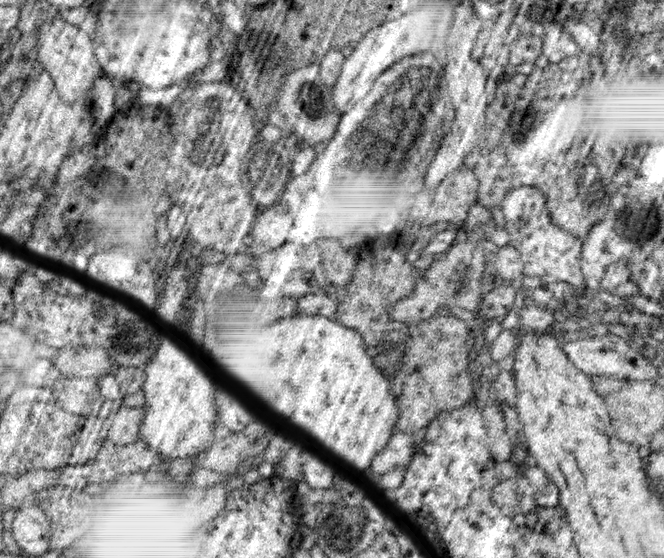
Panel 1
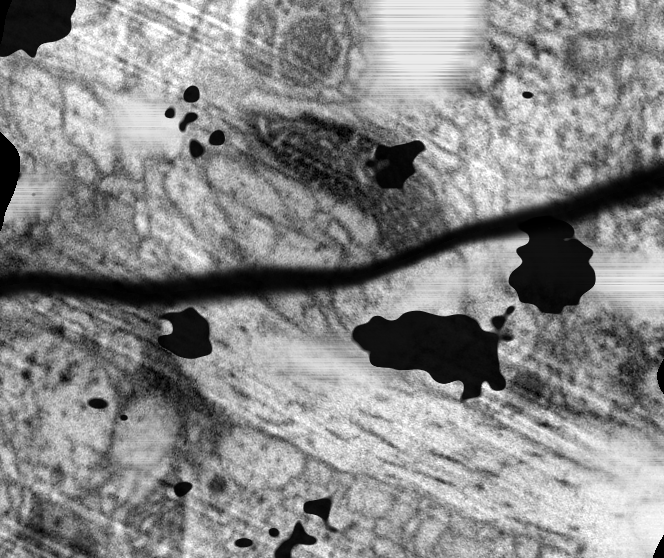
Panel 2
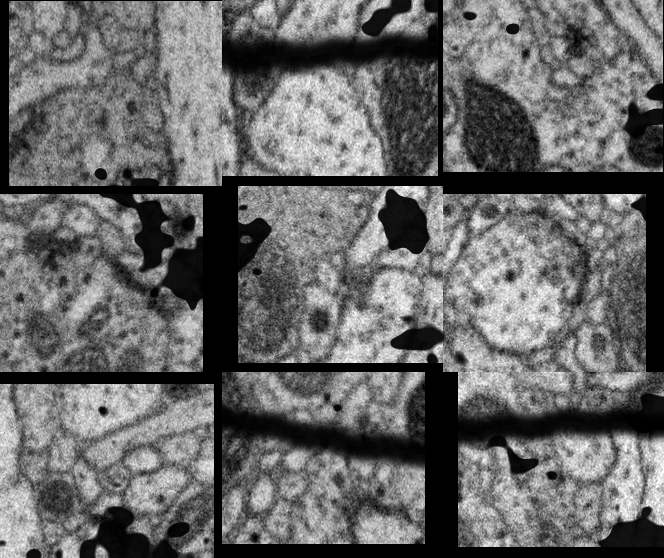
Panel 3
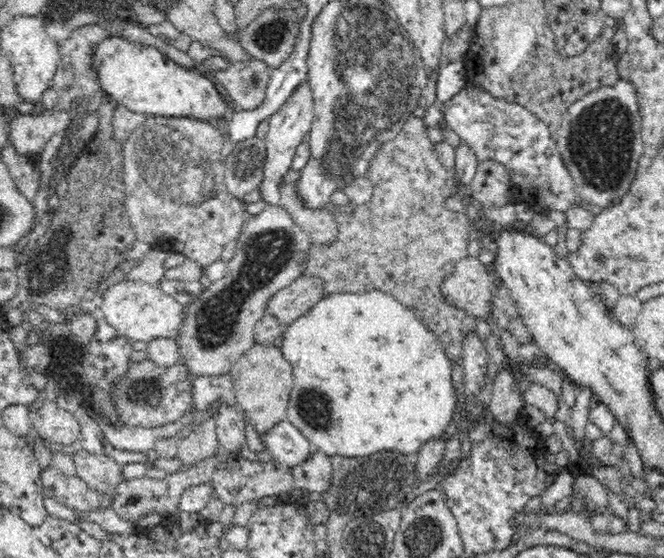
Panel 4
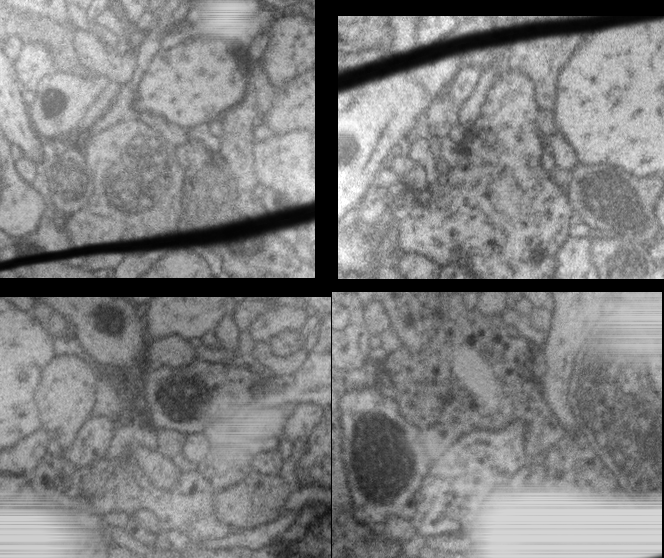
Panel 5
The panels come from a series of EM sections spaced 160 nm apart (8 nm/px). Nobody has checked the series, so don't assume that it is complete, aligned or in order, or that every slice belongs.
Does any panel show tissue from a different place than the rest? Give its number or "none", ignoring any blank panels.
none

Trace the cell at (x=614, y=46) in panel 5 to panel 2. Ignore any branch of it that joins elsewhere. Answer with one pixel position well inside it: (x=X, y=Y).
(x=391, y=301)

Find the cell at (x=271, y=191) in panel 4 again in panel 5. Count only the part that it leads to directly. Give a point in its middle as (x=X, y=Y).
(x=11, y=112)

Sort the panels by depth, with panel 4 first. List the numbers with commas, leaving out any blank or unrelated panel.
4, 5, 1, 3, 2

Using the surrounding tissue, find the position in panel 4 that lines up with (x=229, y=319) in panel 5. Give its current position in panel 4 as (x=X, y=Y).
(x=96, y=328)

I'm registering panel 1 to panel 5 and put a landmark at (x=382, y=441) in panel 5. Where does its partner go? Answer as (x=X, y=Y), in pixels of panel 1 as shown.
(x=631, y=201)

